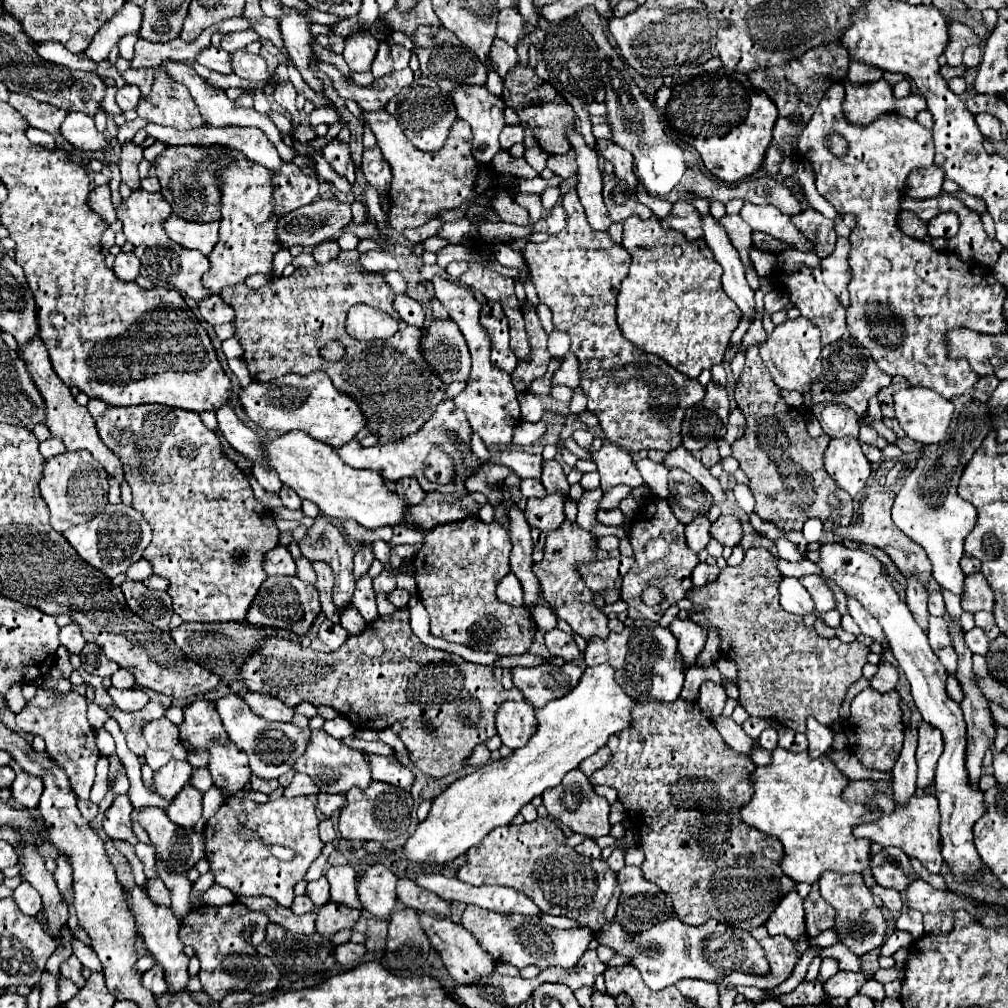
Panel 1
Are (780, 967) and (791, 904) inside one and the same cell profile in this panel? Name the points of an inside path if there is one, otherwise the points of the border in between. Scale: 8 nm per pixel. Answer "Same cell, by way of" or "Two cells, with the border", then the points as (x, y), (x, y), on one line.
Two cells, with the border (765, 925), (765, 928), (767, 928), (768, 933), (771, 934), (771, 936), (784, 935), (784, 937), (790, 938), (792, 941), (794, 941)

